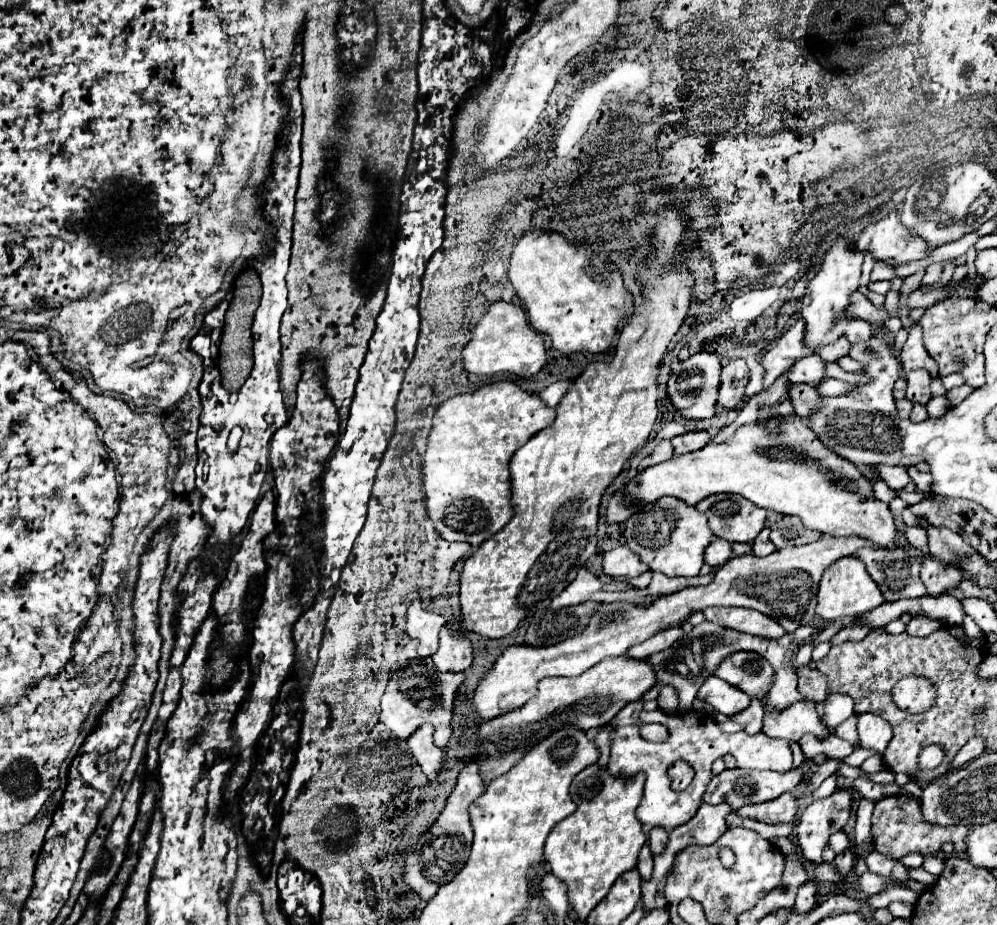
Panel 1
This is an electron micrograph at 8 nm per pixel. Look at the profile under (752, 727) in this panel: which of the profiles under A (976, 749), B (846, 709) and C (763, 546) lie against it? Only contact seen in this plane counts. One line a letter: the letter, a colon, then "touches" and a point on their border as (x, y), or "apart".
A: apart
B: apart
C: apart

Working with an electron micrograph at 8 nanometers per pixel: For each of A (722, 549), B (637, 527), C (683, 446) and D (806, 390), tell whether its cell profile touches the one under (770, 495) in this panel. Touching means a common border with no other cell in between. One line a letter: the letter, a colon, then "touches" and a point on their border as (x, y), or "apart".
A: apart
B: touches (657, 500)
C: touches (695, 450)
D: touches (792, 405)

